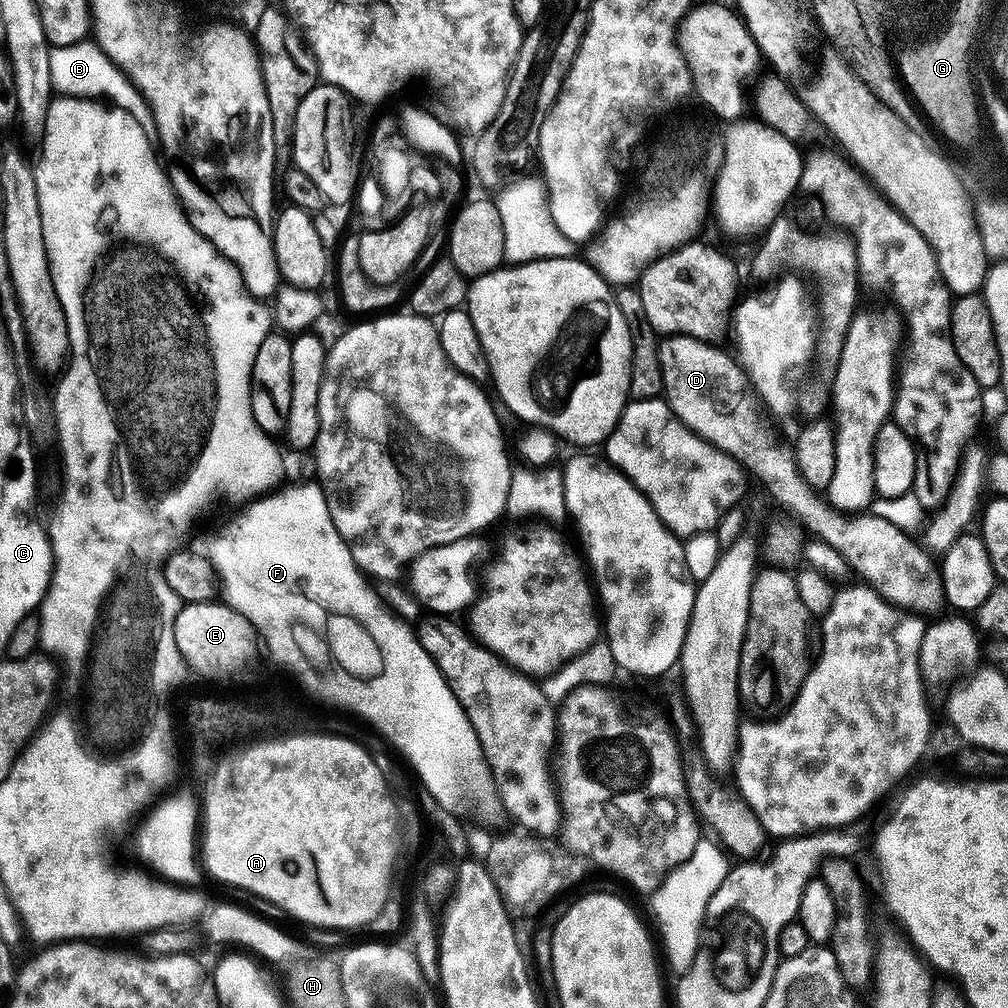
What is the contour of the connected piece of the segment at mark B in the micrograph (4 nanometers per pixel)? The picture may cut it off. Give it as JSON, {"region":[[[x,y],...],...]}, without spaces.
{"region":[[[85,38],[76,44],[53,47],[49,51],[49,56],[50,78],[52,87],[57,93],[81,98],[103,98],[132,115],[142,126],[142,134],[146,134],[149,138],[156,136],[154,116],[150,106],[144,101],[144,95],[132,85],[128,75],[101,50],[99,44]]]}

